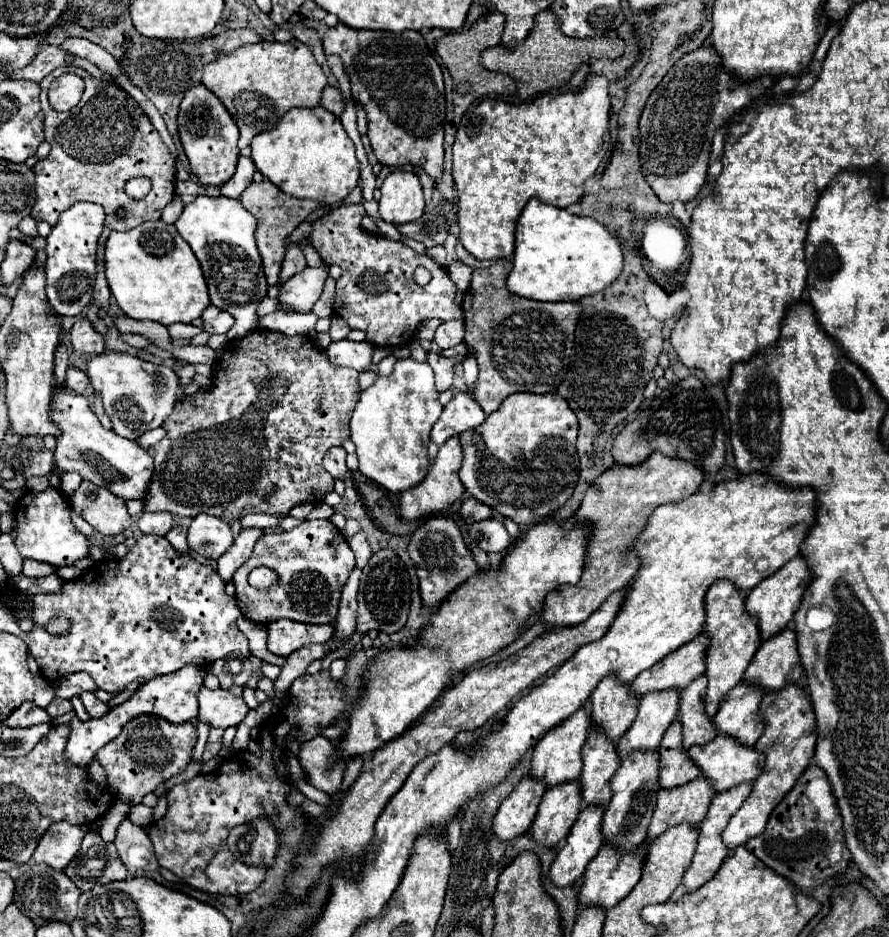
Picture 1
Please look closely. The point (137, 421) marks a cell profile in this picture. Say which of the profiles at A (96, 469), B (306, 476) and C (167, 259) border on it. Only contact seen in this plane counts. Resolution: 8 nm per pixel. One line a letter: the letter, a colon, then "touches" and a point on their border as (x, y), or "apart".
A: touches (122, 436)
B: touches (169, 414)
C: apart

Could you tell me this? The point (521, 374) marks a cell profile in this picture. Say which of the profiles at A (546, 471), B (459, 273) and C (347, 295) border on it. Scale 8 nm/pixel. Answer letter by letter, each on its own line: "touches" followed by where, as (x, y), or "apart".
A: touches (517, 392)
B: touches (470, 281)
C: touches (463, 312)

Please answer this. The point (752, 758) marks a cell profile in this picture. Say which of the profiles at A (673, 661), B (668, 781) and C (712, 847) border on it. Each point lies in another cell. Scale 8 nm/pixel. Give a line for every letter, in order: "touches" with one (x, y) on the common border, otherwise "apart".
A: apart
B: touches (693, 761)
C: touches (734, 787)

